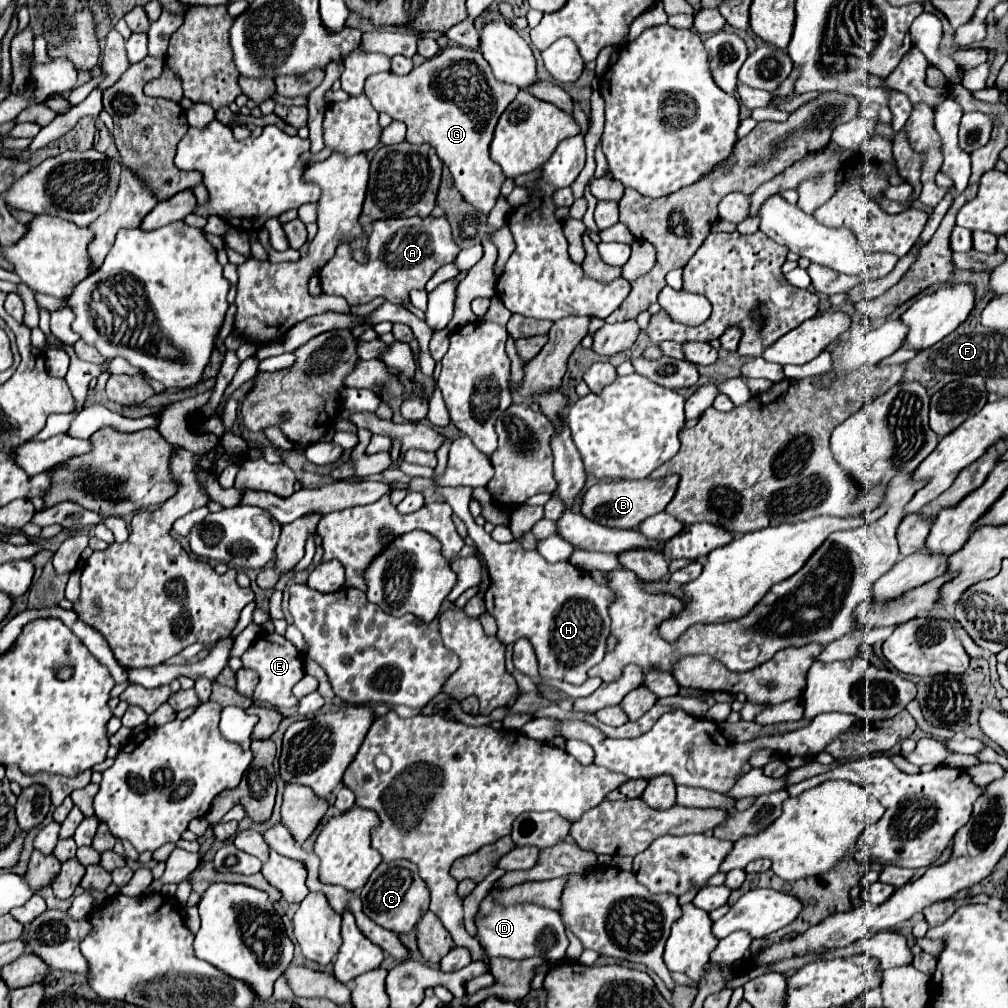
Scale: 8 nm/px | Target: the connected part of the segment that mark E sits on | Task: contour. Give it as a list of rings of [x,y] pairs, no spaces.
[[[278,633],[272,635],[258,635],[254,639],[254,643],[244,651],[242,659],[242,667],[244,669],[252,669],[258,673],[260,681],[254,689],[254,699],[256,701],[266,701],[270,705],[276,707],[294,707],[298,705],[298,699],[292,693],[292,687],[306,675],[304,673],[304,655],[294,647],[294,643],[290,643],[288,639],[284,639]]]

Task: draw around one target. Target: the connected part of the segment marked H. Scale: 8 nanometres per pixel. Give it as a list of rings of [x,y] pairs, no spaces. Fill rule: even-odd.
[[[436,487],[436,493],[444,497],[444,501],[452,507],[452,511],[466,523],[468,535],[472,537],[478,551],[484,555],[488,571],[490,571],[490,587],[484,595],[486,613],[490,613],[496,619],[498,625],[498,639],[508,645],[510,639],[528,637],[534,645],[534,651],[538,655],[540,663],[540,677],[542,679],[560,679],[572,685],[582,685],[588,679],[588,669],[598,665],[606,653],[606,639],[610,635],[610,617],[608,607],[614,601],[614,593],[606,585],[598,585],[592,581],[592,577],[568,561],[562,563],[548,563],[544,557],[540,557],[536,551],[524,551],[518,541],[500,543],[490,533],[484,531],[484,527],[476,525],[474,517],[468,511],[468,503],[472,497],[470,487]]]

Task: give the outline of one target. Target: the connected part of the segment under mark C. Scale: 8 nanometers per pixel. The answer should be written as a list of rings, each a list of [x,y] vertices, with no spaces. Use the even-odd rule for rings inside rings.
[[[408,859],[396,861],[382,861],[370,875],[368,883],[360,891],[360,899],[364,905],[364,913],[378,925],[394,931],[394,933],[408,933],[416,927],[422,915],[428,911],[430,905],[430,889],[426,881],[420,877],[418,867]]]

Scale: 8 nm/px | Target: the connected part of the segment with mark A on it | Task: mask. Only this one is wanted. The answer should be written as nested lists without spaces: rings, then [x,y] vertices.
[[[408,217],[408,219],[380,219],[372,223],[370,233],[370,261],[358,263],[352,258],[348,244],[340,244],[334,257],[320,269],[322,291],[326,295],[342,295],[352,307],[368,303],[376,297],[386,297],[402,307],[410,303],[412,289],[424,289],[426,281],[438,267],[452,263],[458,255],[458,245],[452,241],[446,217]]]

